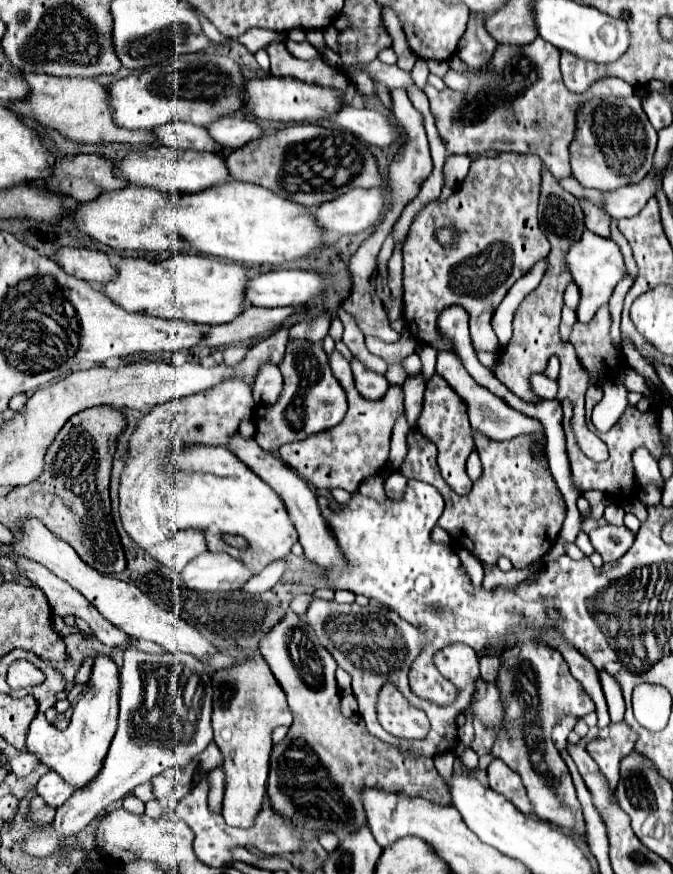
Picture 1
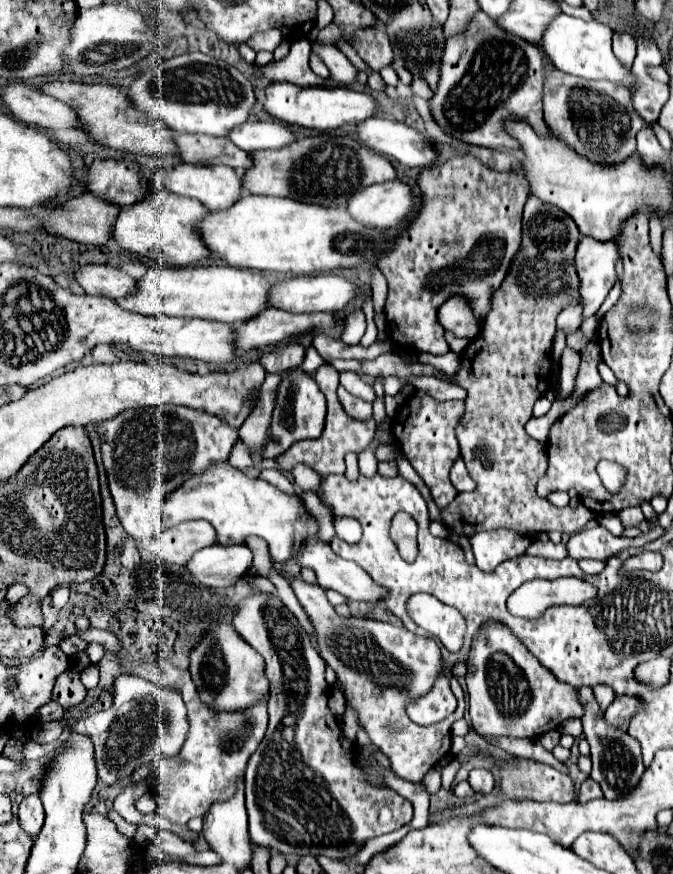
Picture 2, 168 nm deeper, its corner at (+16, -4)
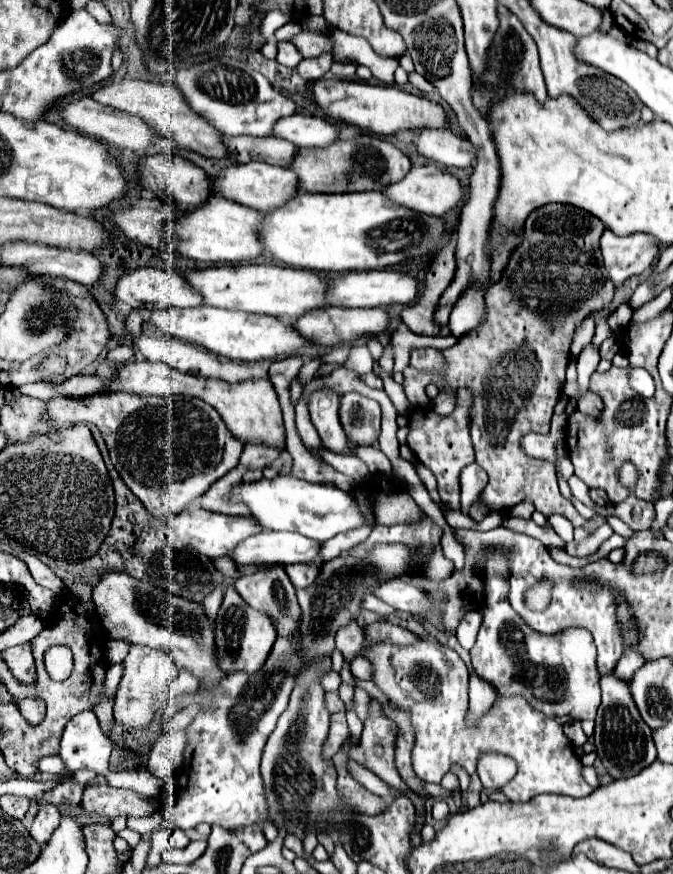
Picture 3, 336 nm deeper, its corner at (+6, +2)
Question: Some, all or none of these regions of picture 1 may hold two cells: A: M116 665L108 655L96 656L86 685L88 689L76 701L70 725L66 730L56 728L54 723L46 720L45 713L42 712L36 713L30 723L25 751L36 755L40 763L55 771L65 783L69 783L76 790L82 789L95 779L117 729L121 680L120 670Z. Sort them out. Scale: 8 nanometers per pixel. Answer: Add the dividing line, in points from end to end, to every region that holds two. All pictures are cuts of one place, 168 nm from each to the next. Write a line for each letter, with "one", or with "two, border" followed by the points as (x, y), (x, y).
A: one

